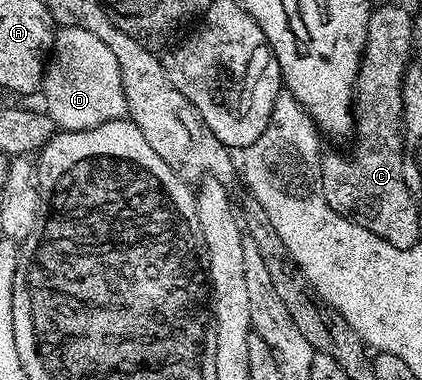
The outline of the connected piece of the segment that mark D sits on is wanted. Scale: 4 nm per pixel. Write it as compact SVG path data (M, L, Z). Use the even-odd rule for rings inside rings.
M75 26L61 27L54 35L54 48L42 76L40 98L46 101L45 113L49 114L59 131L96 128L108 120L127 117L124 84L112 48Z

